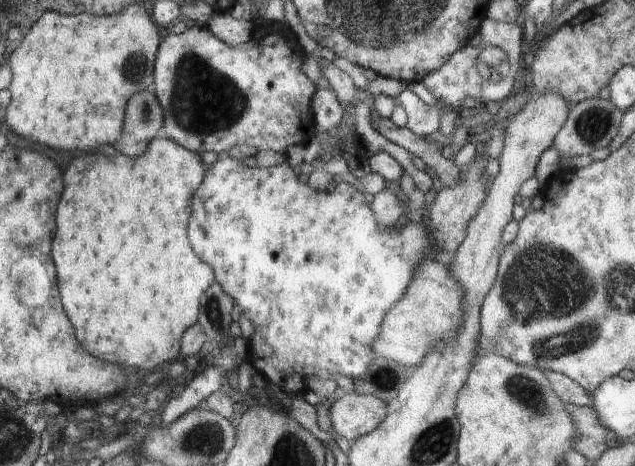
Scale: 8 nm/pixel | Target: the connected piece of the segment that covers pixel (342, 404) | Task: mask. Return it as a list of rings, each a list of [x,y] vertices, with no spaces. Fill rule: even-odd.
[[[341,392],[330,400],[329,419],[331,419],[331,429],[334,436],[341,435],[347,441],[353,442],[362,435],[375,431],[379,424],[385,419],[387,405],[379,398],[371,394],[358,394]]]

